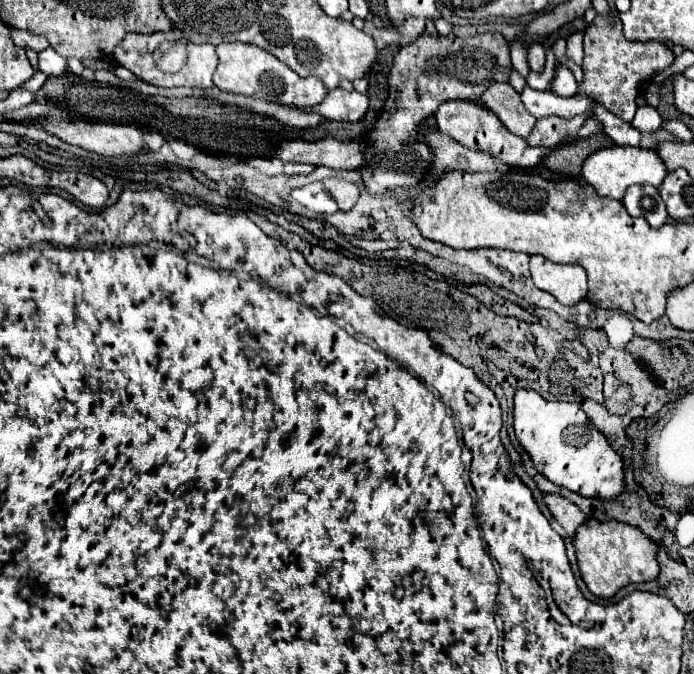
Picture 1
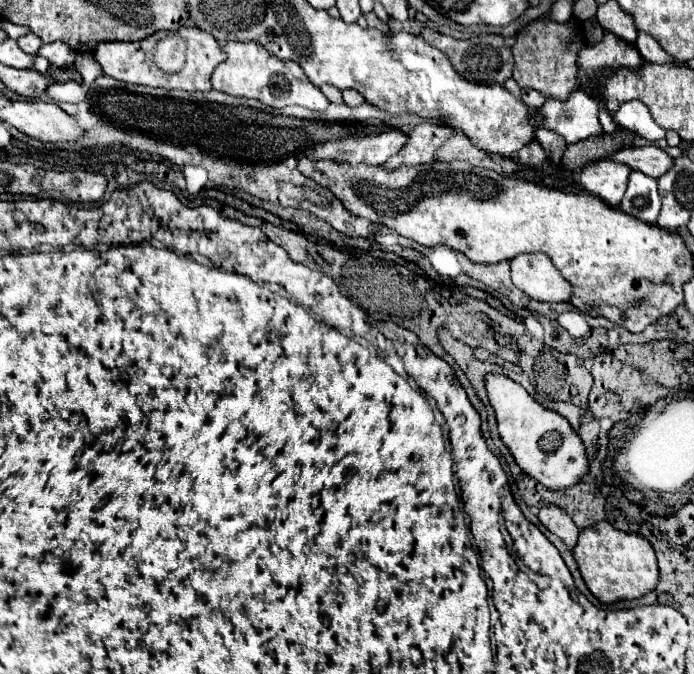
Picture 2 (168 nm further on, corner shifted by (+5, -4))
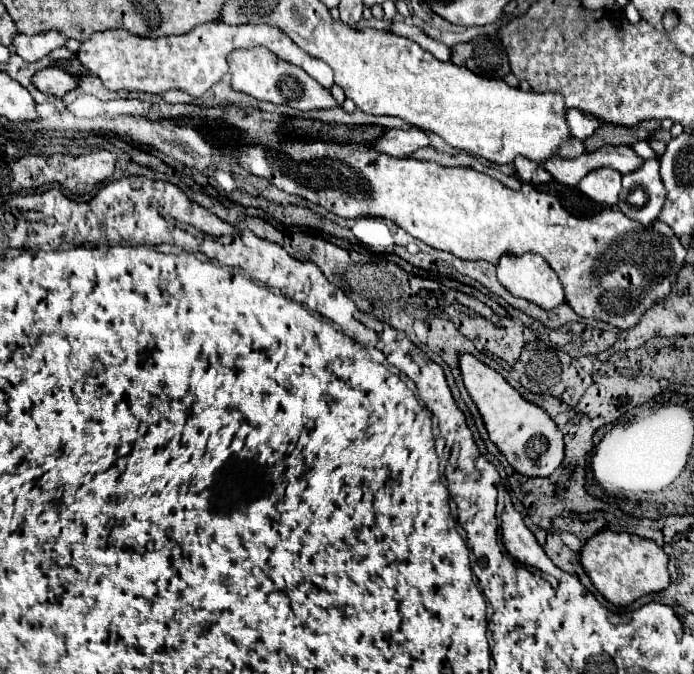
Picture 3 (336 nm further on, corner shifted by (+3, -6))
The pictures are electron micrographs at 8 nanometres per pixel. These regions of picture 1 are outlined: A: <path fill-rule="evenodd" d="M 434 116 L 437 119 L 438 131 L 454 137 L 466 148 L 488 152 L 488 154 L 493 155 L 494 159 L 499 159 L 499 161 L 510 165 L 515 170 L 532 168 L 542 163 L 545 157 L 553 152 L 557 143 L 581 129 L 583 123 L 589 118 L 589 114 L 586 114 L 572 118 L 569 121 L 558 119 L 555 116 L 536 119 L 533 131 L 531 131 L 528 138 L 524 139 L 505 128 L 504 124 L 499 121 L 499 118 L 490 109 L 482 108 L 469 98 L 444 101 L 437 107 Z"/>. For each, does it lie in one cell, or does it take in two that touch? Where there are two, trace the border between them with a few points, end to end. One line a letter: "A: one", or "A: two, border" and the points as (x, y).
A: two, border (526, 139), (525, 141), (531, 146), (553, 147)

